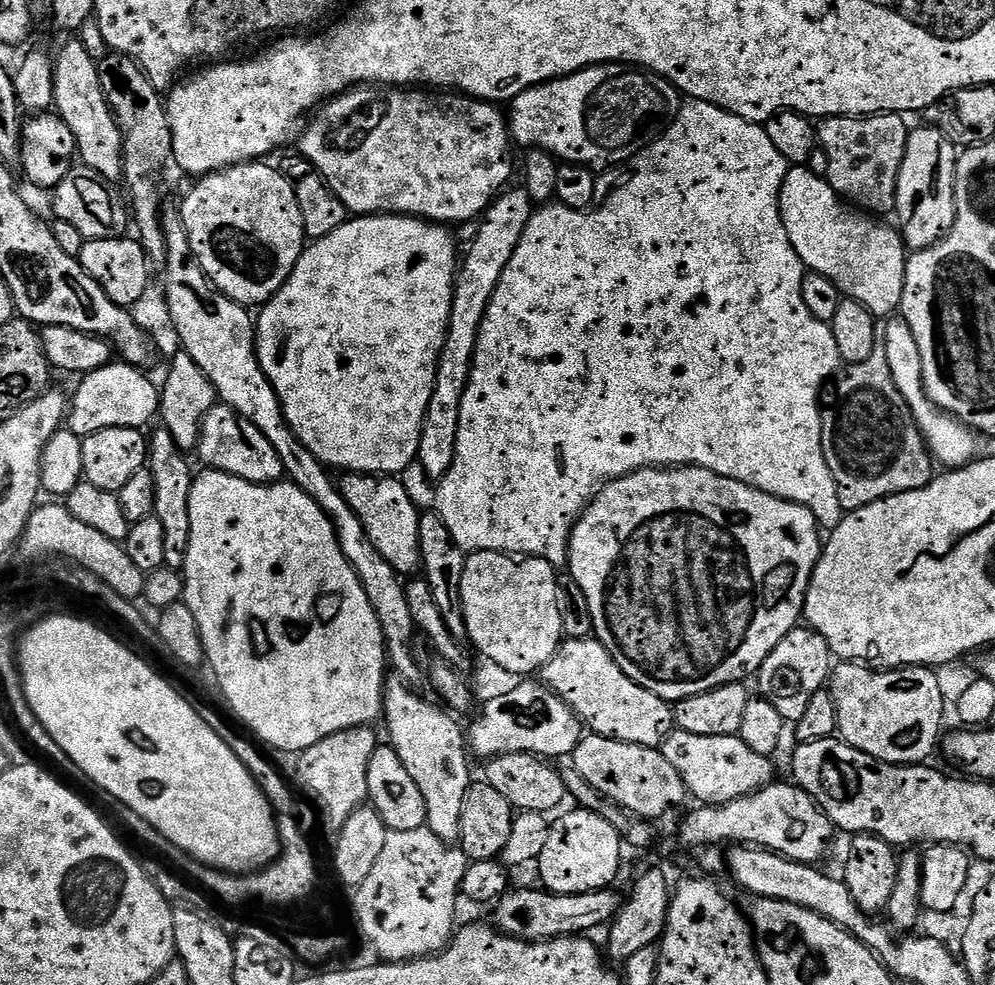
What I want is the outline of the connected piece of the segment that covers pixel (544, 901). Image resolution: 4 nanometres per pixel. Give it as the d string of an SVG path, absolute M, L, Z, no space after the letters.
M609 886L578 894L558 894L547 890L535 892L532 888L524 888L521 892L509 890L495 901L494 924L505 936L513 936L515 940L552 940L558 936L592 934L595 928L603 929L616 919L622 896L614 889Z

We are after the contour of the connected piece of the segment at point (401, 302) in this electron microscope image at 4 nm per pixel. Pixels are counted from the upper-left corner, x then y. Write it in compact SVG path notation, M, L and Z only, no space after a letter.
M377 214L350 218L334 234L321 240L313 240L298 258L290 278L274 293L271 300L259 309L260 320L255 321L256 357L260 360L266 378L274 386L284 411L284 417L297 438L329 469L345 468L348 474L404 474L417 463L420 455L422 426L426 410L430 406L430 394L434 394L434 378L444 343L448 337L448 323L452 313L452 295L456 289L458 252L456 240L443 224L421 220L418 216Z

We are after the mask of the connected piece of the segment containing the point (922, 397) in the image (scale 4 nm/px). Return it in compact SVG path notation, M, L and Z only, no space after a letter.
M899 314L893 315L885 324L888 325L885 328L883 325L882 342L886 346L886 363L890 366L894 386L898 386L898 394L906 398L906 406L910 406L910 414L914 414L914 420L918 422L918 430L928 444L933 461L937 465L945 464L943 467L948 470L963 468L964 465L971 464L978 456L977 433L967 428L960 420L943 412L926 394L922 378L922 354L918 354L918 341L914 338L914 330L910 330L904 317Z

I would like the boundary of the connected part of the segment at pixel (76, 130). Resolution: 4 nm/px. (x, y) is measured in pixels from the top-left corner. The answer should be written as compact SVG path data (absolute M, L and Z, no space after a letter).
M68 38L54 56L55 115L74 134L76 150L81 165L94 170L103 180L116 182L124 174L124 139L112 107L106 102L102 82L98 78L98 63L88 53L80 38Z

